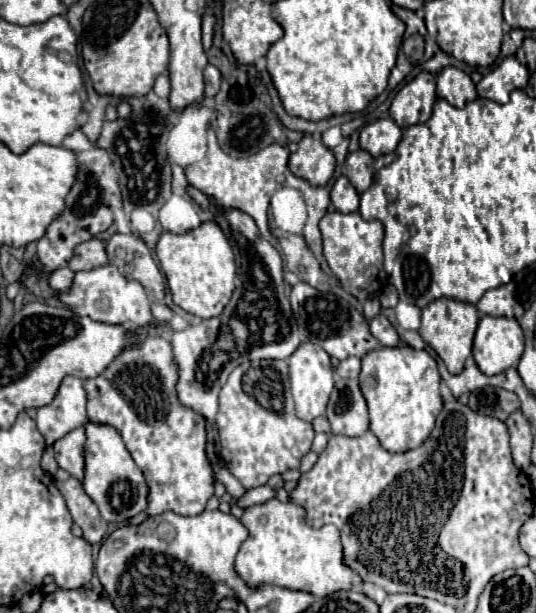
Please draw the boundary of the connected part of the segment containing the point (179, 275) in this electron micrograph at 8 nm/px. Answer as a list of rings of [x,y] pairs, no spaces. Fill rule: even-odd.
[[[214,220],[202,222],[198,228],[186,234],[162,232],[156,244],[156,256],[160,260],[162,272],[166,274],[174,304],[200,318],[212,318],[222,314],[236,288],[236,264],[232,246]]]

